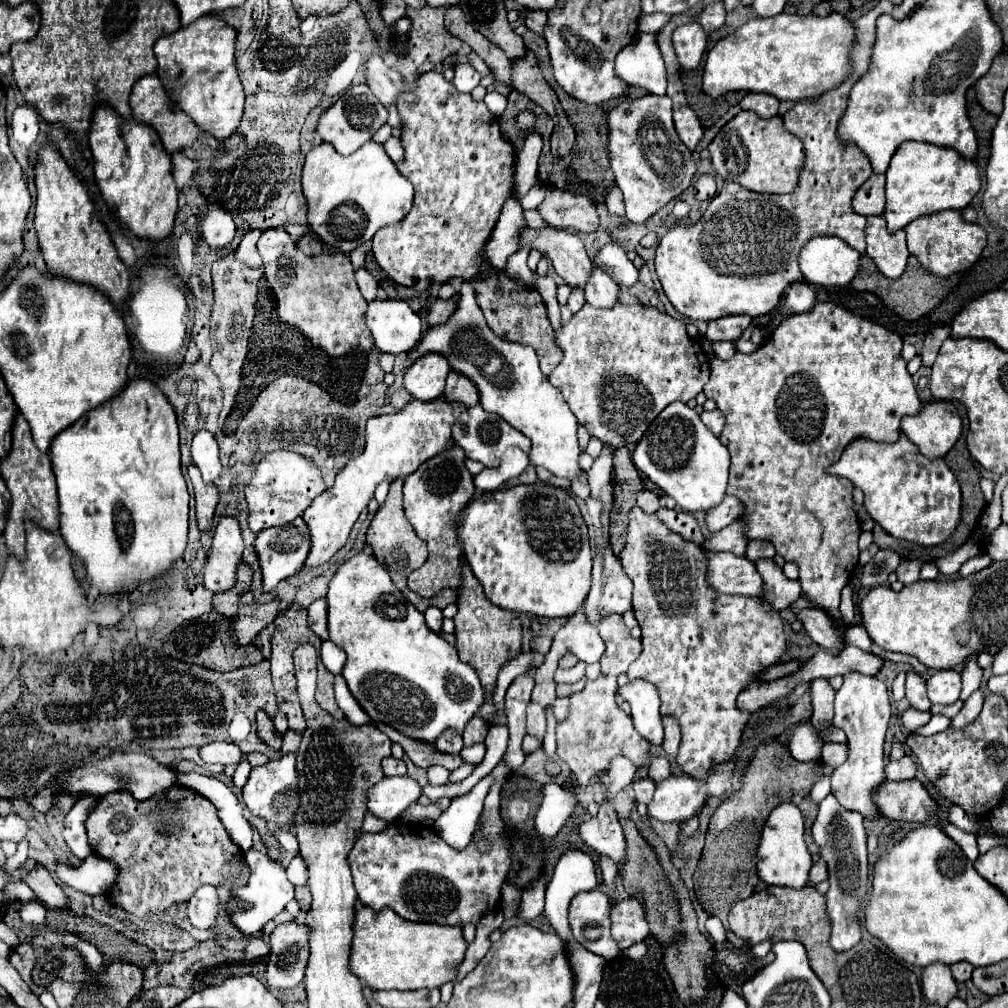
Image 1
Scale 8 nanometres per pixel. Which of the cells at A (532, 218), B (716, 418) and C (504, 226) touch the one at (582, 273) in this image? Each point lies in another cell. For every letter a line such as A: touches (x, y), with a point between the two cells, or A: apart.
A: touches (537, 227)
B: apart
C: touches (519, 236)

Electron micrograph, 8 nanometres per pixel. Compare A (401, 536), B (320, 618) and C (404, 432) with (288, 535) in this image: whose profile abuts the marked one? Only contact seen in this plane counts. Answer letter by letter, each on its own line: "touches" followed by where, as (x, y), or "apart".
A: apart
B: apart
C: touches (310, 541)

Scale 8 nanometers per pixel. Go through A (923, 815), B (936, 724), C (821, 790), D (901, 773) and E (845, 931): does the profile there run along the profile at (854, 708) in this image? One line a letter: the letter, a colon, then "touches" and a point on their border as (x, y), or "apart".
A: touches (874, 798)
B: apart
C: touches (830, 782)
D: touches (883, 771)
E: touches (845, 807)

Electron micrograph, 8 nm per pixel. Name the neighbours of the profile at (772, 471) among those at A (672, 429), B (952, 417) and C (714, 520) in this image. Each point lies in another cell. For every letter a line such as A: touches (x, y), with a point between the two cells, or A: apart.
A: touches (728, 469)
B: touches (909, 414)
C: touches (739, 502)

